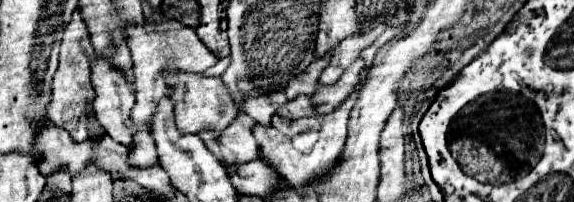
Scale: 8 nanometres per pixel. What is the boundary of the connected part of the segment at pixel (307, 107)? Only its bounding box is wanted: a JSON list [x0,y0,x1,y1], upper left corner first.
[276,96,316,120]

